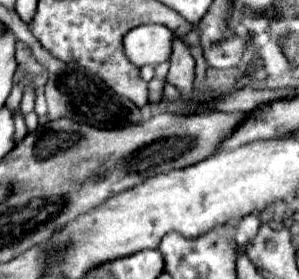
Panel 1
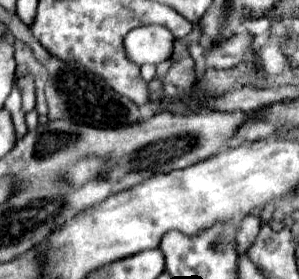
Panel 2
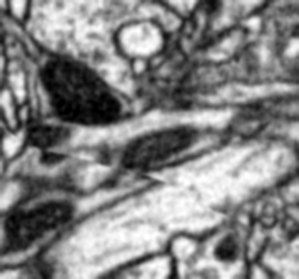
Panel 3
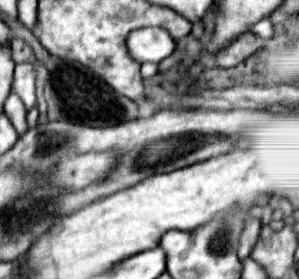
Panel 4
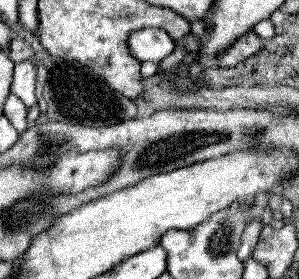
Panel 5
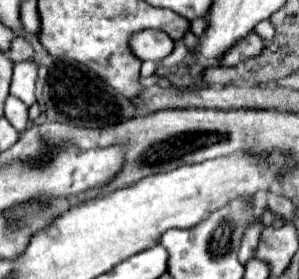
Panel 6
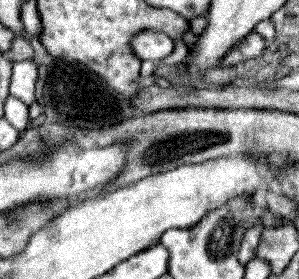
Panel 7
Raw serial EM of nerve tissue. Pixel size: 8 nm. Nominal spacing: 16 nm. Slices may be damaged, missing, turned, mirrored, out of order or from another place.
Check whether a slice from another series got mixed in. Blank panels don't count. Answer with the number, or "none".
none

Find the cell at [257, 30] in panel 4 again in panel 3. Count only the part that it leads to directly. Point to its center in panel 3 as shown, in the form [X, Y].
[254, 22]

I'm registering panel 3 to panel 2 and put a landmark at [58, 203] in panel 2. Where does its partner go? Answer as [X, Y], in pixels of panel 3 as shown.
[67, 208]

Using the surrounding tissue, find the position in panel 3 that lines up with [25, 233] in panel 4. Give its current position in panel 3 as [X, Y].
[34, 238]

